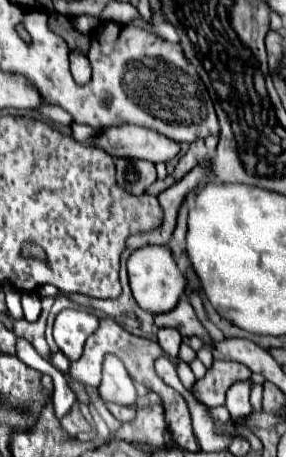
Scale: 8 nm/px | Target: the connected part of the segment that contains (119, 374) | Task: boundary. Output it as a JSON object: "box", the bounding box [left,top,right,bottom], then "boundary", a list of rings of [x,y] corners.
{"box":[98,354,136,406],"boundary":[[[108,354],[104,360],[102,384],[98,386],[98,392],[106,402],[116,402],[126,406],[136,402],[136,390],[130,380],[130,374],[126,372],[120,358],[114,354]]]}

